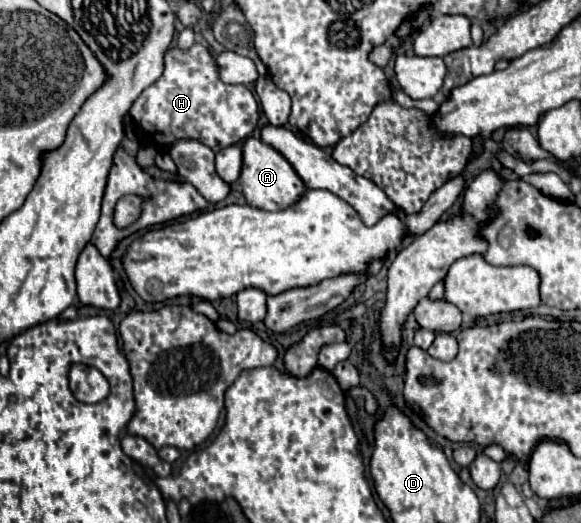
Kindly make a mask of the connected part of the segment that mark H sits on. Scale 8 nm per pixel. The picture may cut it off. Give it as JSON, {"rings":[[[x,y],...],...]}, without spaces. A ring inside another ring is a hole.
{"rings":[[[194,44],[188,52],[182,52],[180,48],[170,48],[166,52],[164,62],[166,66],[162,76],[152,86],[148,86],[130,108],[130,116],[134,124],[144,134],[142,142],[150,142],[158,150],[166,150],[180,138],[196,138],[208,148],[212,148],[214,152],[220,152],[222,148],[240,144],[244,138],[248,138],[254,132],[254,128],[258,126],[258,104],[254,94],[242,84],[238,86],[224,84],[216,74],[214,56],[208,52],[208,48],[204,48],[202,44]]]}

